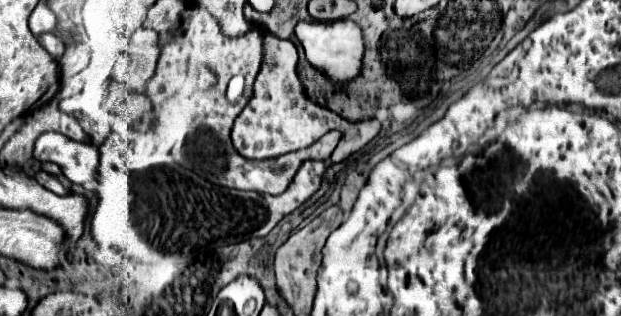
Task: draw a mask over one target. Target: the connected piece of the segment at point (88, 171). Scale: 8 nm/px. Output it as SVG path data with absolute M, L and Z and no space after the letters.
M56 133L50 145L50 161L60 165L62 173L76 185L86 185L96 181L98 169L98 149L84 149L82 143Z

